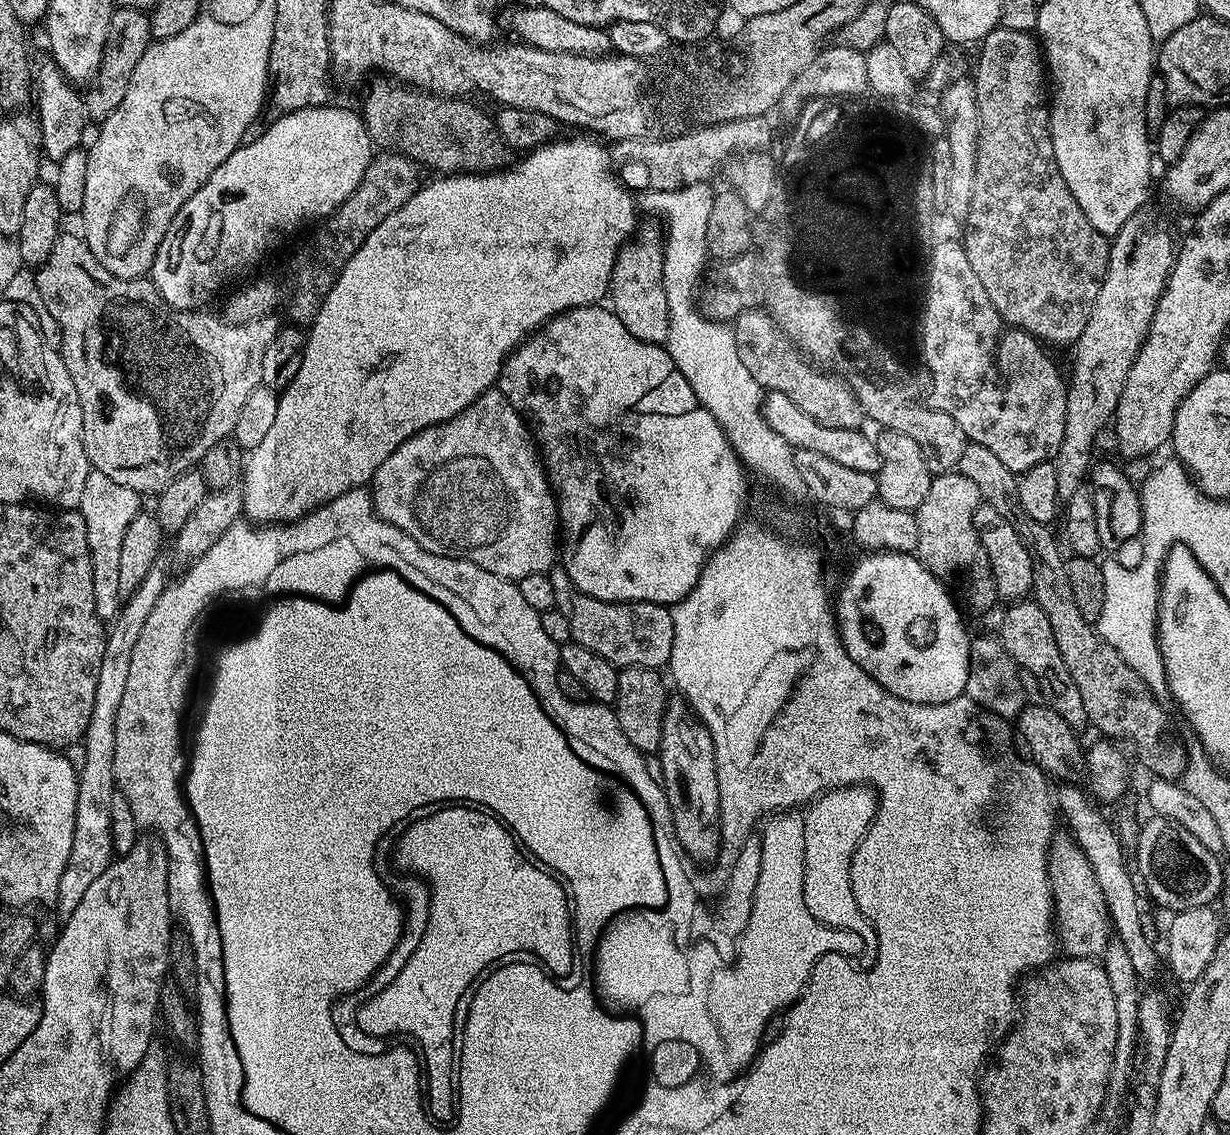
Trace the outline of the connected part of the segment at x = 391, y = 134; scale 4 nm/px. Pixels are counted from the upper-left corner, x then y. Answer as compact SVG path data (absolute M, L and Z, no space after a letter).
M399 82L380 84L364 100L362 119L368 127L368 137L380 150L400 152L415 160L425 169L433 168L436 174L479 174L498 172L509 167L510 149L504 137L496 130L496 123L491 115L487 116L476 104L468 104L464 98L449 98L439 94L429 94Z

